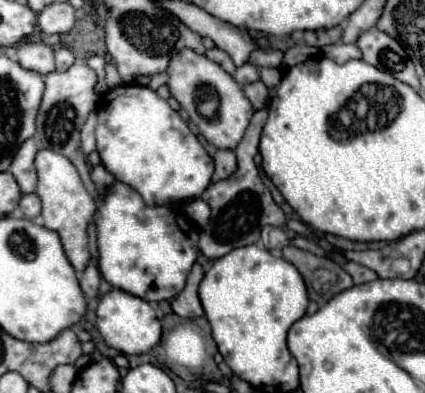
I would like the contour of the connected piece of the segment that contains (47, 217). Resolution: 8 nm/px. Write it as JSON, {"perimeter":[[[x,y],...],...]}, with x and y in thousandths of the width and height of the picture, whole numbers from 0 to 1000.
{"perimeter":[[[99,379],[85,394],[85,430],[89,430],[85,491],[99,506],[104,578],[108,583],[127,583],[141,598],[151,639],[155,639],[155,654],[169,669],[169,679],[179,690],[198,690],[207,664],[212,664],[202,578],[207,578],[207,562],[216,557],[216,547],[226,537],[226,517],[207,496],[202,476],[193,471],[179,425],[160,405],[151,405],[151,394],[132,394],[127,384]]]}

